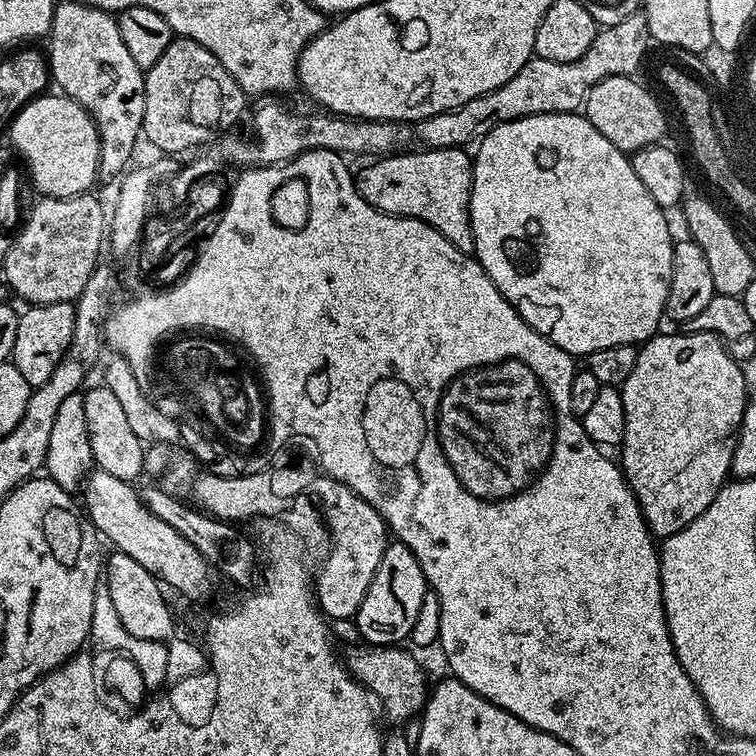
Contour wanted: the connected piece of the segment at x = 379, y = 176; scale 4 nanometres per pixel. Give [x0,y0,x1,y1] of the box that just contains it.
[355,148,476,254]

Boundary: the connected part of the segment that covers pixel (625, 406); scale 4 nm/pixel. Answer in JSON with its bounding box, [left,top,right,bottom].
[618,332,750,538]

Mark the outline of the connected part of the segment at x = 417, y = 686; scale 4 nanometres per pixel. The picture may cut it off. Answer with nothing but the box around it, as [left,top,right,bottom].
[346,642,430,720]

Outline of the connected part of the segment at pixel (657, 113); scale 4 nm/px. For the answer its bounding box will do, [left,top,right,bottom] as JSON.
[582,76,668,154]

